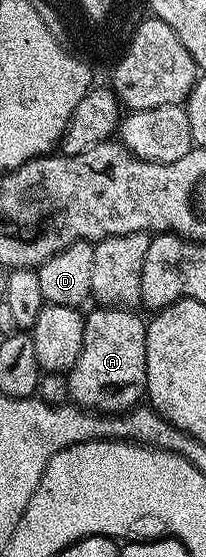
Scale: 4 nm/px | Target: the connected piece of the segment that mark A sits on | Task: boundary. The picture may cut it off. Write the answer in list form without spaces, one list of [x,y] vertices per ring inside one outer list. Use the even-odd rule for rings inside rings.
[[[96,305],[94,309],[88,309],[83,319],[81,356],[65,375],[70,401],[96,414],[123,414],[140,405],[147,393],[147,322],[139,319],[135,310],[122,310],[120,306]]]

